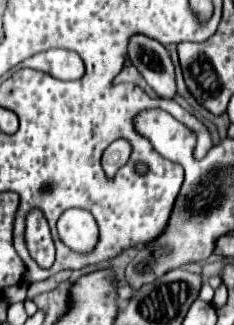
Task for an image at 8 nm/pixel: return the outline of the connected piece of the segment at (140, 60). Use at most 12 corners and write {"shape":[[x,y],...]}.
{"shape":[[132,36],[128,58],[160,98],[176,96],[160,42]]}

